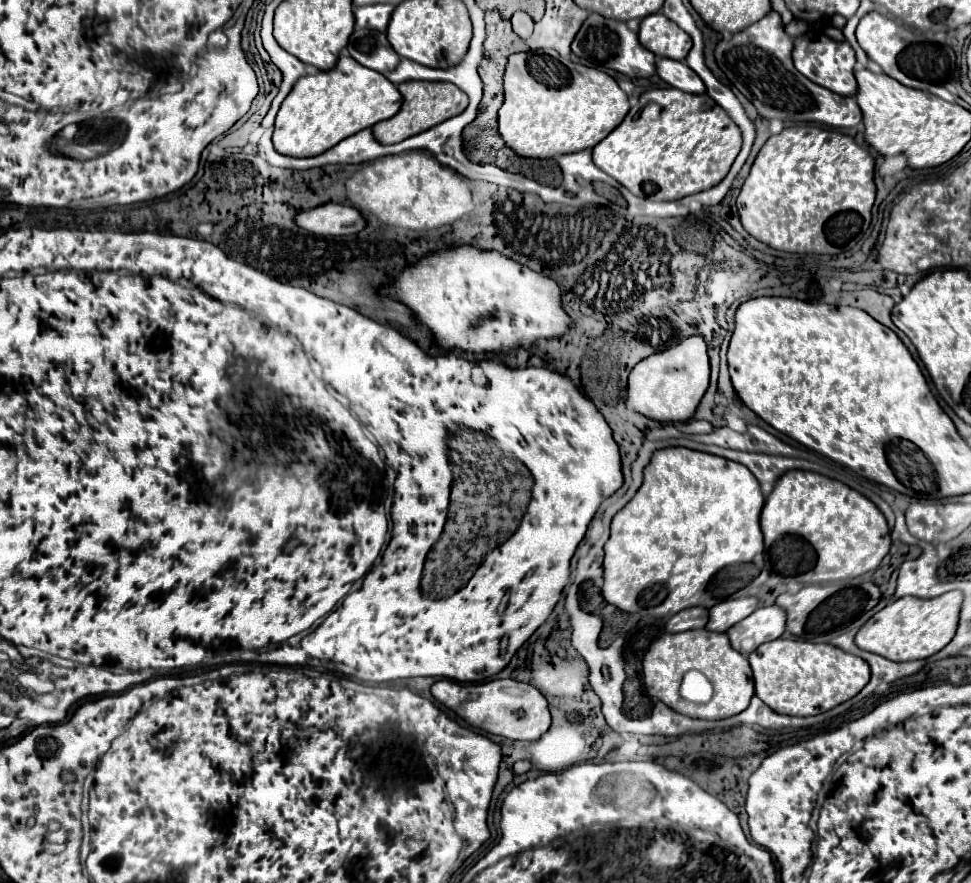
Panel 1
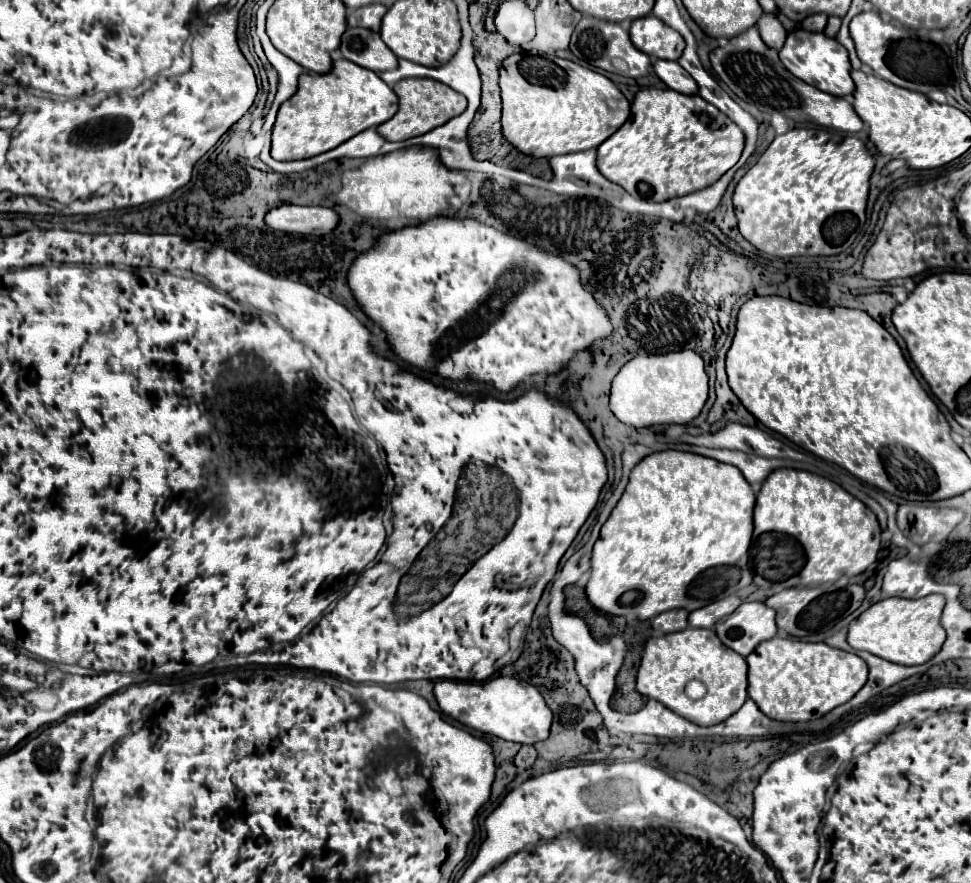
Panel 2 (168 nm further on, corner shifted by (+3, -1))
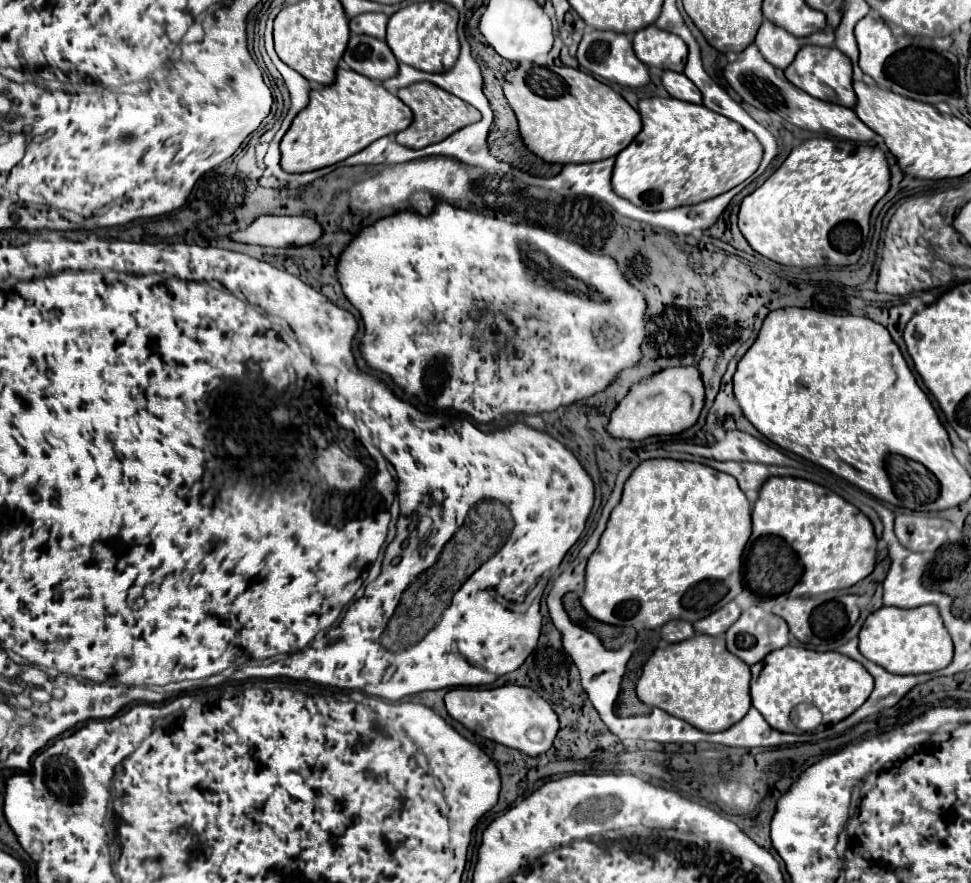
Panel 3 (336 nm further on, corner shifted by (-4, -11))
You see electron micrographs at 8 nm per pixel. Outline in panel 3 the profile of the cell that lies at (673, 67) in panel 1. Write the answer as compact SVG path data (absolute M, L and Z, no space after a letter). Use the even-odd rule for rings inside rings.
M665 70L661 76L661 82L663 82L665 90L677 100L685 100L685 102L693 102L693 104L701 104L701 100L703 100L697 86L685 74Z

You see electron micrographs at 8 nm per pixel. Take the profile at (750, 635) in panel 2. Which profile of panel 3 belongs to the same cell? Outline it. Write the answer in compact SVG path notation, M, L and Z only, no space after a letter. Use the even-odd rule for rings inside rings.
M751 606L741 612L739 620L725 632L727 650L753 666L769 652L789 644L789 626L783 618Z

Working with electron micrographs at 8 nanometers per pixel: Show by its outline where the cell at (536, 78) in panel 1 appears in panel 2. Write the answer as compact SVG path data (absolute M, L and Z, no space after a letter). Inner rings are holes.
M516 52L502 62L500 68L502 90L502 134L522 154L534 158L552 158L558 154L582 152L598 148L608 136L612 136L630 116L630 102L606 76L584 68L576 62L562 60L558 56L544 58L540 54Z

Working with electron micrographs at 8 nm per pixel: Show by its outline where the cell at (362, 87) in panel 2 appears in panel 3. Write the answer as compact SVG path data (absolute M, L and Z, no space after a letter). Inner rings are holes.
M337 70L335 84L323 86L319 90L311 90L309 104L297 114L291 128L283 136L281 166L285 172L311 172L311 170L319 170L319 168L343 162L345 158L367 148L371 142L405 130L411 122L413 122L413 112L395 94L387 92L381 82L375 82L353 70Z

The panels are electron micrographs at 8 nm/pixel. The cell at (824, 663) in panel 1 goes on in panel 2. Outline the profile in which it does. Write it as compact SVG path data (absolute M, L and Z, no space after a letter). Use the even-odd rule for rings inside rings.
M796 637L770 638L756 646L748 662L748 696L772 720L806 722L818 720L836 706L848 702L866 682L866 662L824 642L812 644Z

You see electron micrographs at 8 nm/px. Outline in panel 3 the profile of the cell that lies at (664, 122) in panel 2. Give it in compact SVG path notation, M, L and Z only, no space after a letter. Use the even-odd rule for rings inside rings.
M645 98L639 102L643 130L617 154L613 170L613 190L643 210L669 210L711 200L755 174L763 158L763 146L755 134L743 130L733 120L711 112L703 104L689 104L675 98Z

